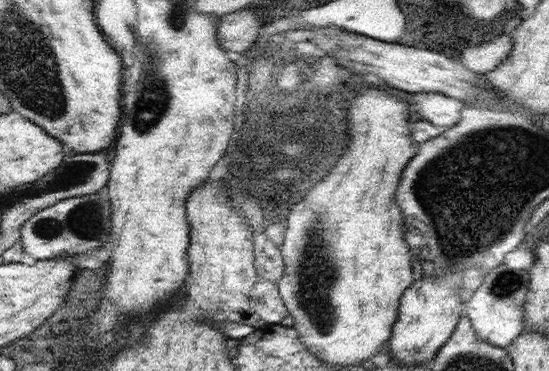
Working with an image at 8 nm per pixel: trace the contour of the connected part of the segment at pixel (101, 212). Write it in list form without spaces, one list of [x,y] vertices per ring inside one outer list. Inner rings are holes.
[[[102,187],[97,193],[68,197],[42,209],[30,217],[20,229],[20,242],[24,253],[37,260],[50,260],[59,256],[85,255],[101,244],[109,242],[112,221],[108,189]]]

